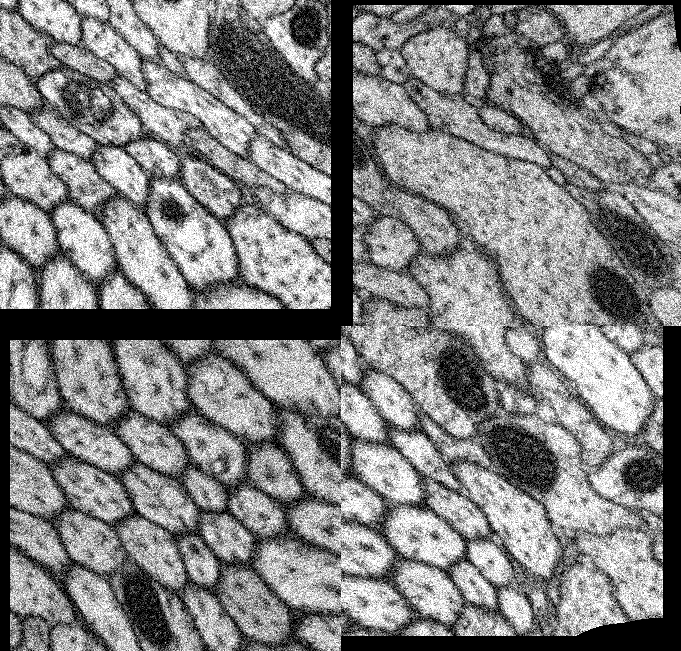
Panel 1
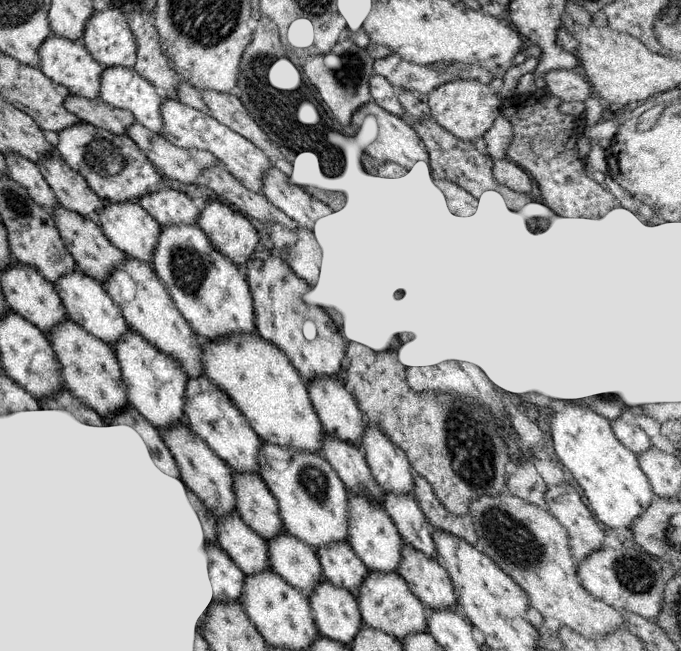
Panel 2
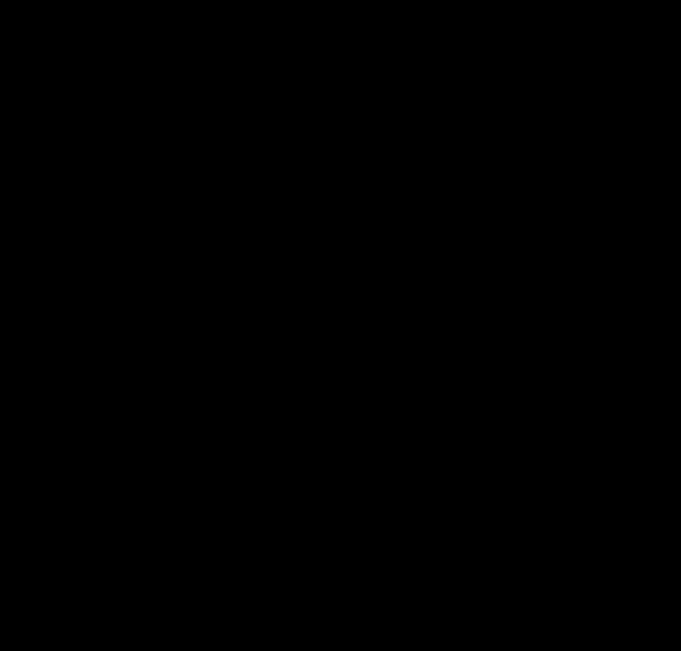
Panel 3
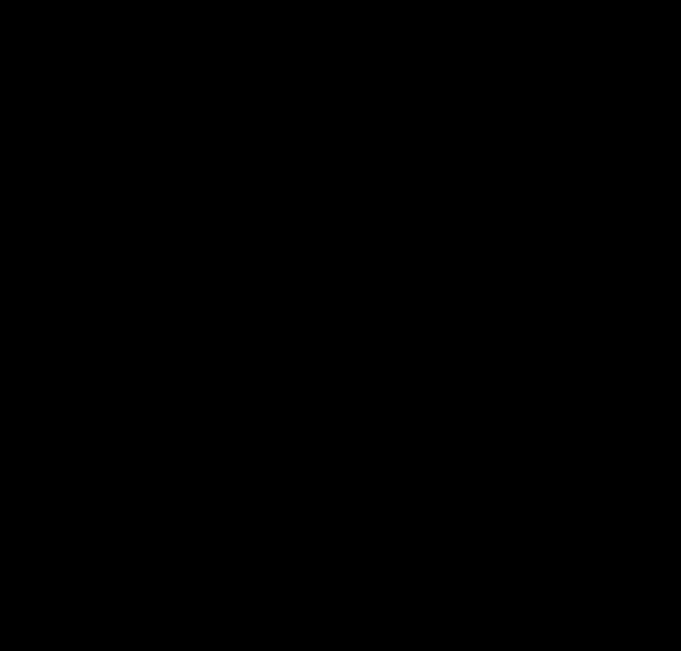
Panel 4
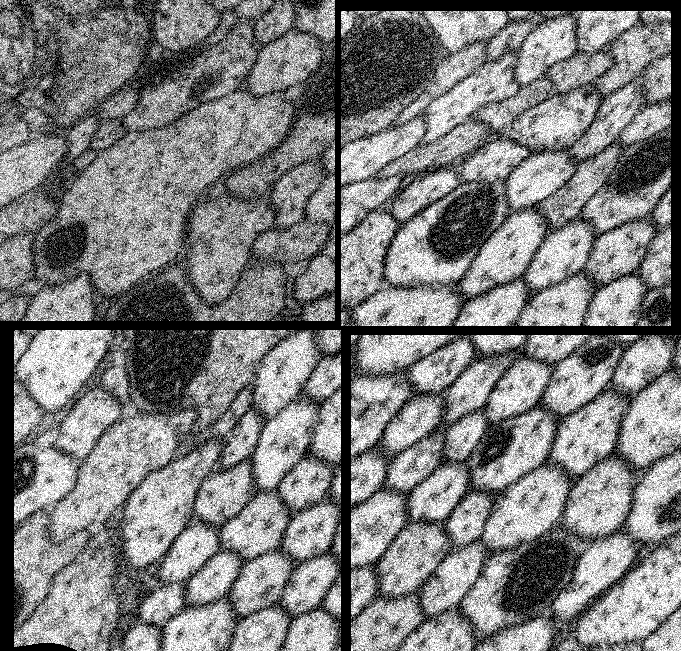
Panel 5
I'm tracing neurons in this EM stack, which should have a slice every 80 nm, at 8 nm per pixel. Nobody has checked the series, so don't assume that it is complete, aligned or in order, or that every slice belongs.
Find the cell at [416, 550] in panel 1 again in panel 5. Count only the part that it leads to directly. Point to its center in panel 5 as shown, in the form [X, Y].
[259, 530]

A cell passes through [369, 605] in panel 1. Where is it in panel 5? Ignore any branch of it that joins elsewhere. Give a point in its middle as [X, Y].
[310, 581]

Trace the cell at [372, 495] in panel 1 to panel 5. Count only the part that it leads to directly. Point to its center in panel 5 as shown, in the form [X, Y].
[308, 482]

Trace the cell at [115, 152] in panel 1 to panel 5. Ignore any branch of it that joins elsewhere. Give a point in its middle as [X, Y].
[543, 174]

